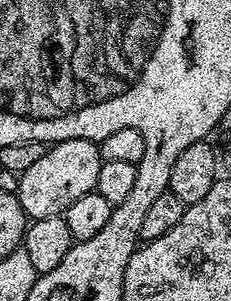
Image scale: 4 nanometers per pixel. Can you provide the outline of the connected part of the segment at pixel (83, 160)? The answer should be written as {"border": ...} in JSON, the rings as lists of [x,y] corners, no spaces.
{"border":[[[60,140],[52,143],[38,162],[33,162],[29,170],[19,173],[17,193],[23,213],[31,220],[62,216],[82,198],[84,194],[95,191],[97,174],[101,174],[104,160],[99,153],[99,145],[93,140]]]}

